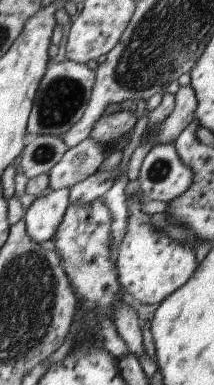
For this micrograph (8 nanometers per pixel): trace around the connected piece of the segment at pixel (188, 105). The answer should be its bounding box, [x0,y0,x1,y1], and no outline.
[154,85,197,145]

